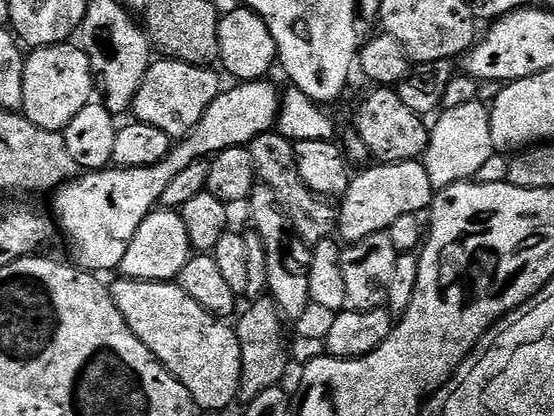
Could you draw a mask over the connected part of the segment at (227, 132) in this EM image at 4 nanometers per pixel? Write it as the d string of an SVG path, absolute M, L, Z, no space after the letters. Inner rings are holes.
M271 79L245 81L232 86L232 89L224 88L217 99L209 103L209 111L201 115L201 123L197 123L197 127L193 127L187 137L176 140L169 155L165 155L161 163L136 169L108 167L87 171L54 190L53 221L58 232L63 232L71 248L70 260L78 268L96 275L104 275L110 269L118 270L121 259L125 259L125 251L129 251L133 235L137 235L137 227L141 227L143 220L155 212L176 175L181 175L181 171L185 171L185 167L195 161L208 160L216 153L238 145L250 146L254 137L270 133L276 128L280 87L278 89Z

